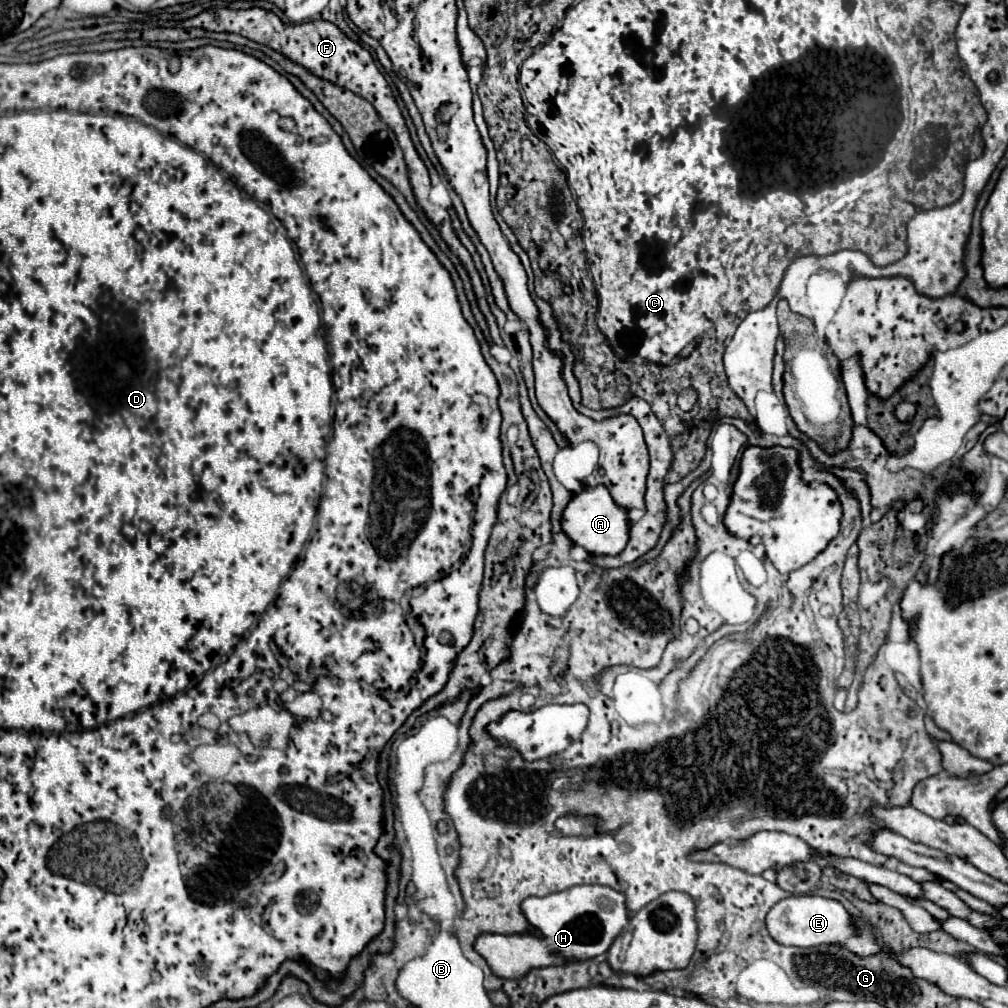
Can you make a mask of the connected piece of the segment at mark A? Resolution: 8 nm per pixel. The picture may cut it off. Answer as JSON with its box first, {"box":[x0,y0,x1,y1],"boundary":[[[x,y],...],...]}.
{"box":[561,484,629,556],"boundary":[[[603,484],[595,488],[585,488],[583,492],[571,496],[561,516],[561,528],[573,544],[583,546],[589,554],[609,554],[609,556],[615,556],[625,548],[629,532],[627,514],[613,502],[611,494]]]}

